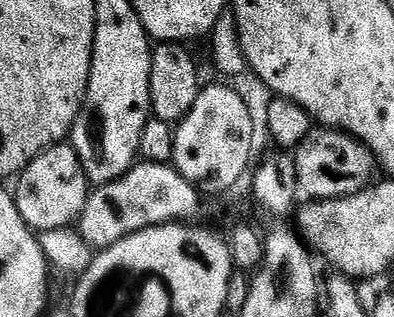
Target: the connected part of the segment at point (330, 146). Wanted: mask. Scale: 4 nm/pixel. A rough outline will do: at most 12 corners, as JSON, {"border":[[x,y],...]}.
{"border":[[320,126],[294,148],[295,181],[311,201],[372,186],[375,154]]}

